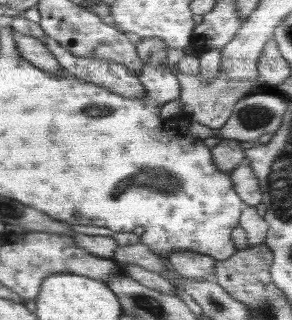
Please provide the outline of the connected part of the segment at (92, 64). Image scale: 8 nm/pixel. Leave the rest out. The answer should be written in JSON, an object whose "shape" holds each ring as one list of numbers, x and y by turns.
{"shape":[[46,36,45,45,66,71,68,78,80,78,87,82,94,82,100,87,131,98,143,98,145,89,136,74,126,69,122,64,110,60,75,56,67,50,57,39]]}

